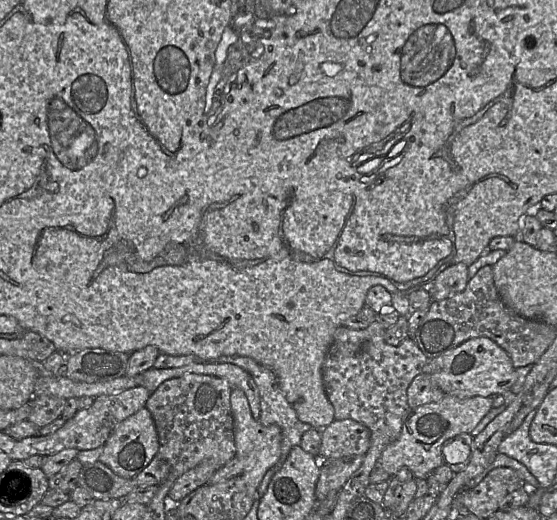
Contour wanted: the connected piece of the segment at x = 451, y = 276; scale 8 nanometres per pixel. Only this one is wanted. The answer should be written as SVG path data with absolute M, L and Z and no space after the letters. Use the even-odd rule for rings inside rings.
M457 263L440 272L433 280L433 290L429 292L432 300L444 300L462 292L468 283L468 267Z

